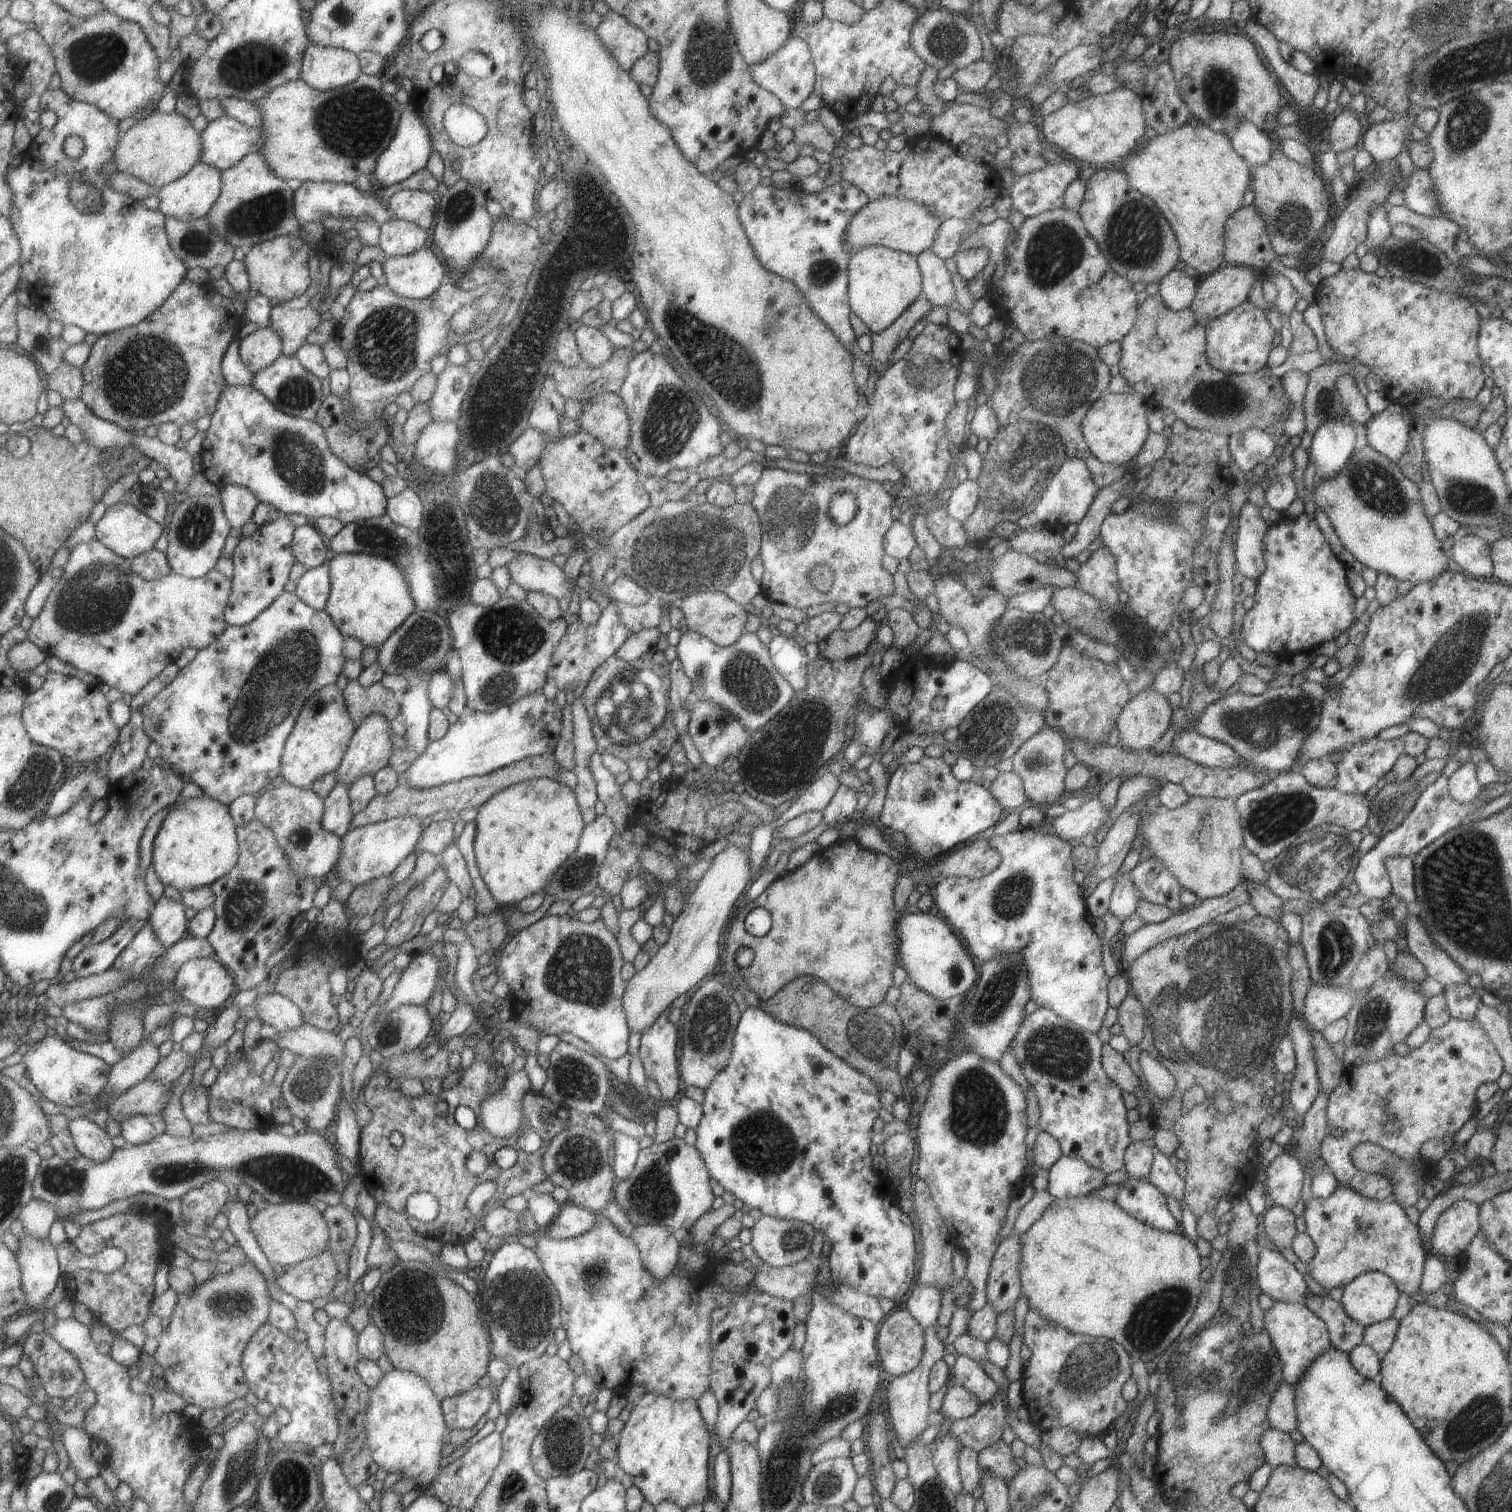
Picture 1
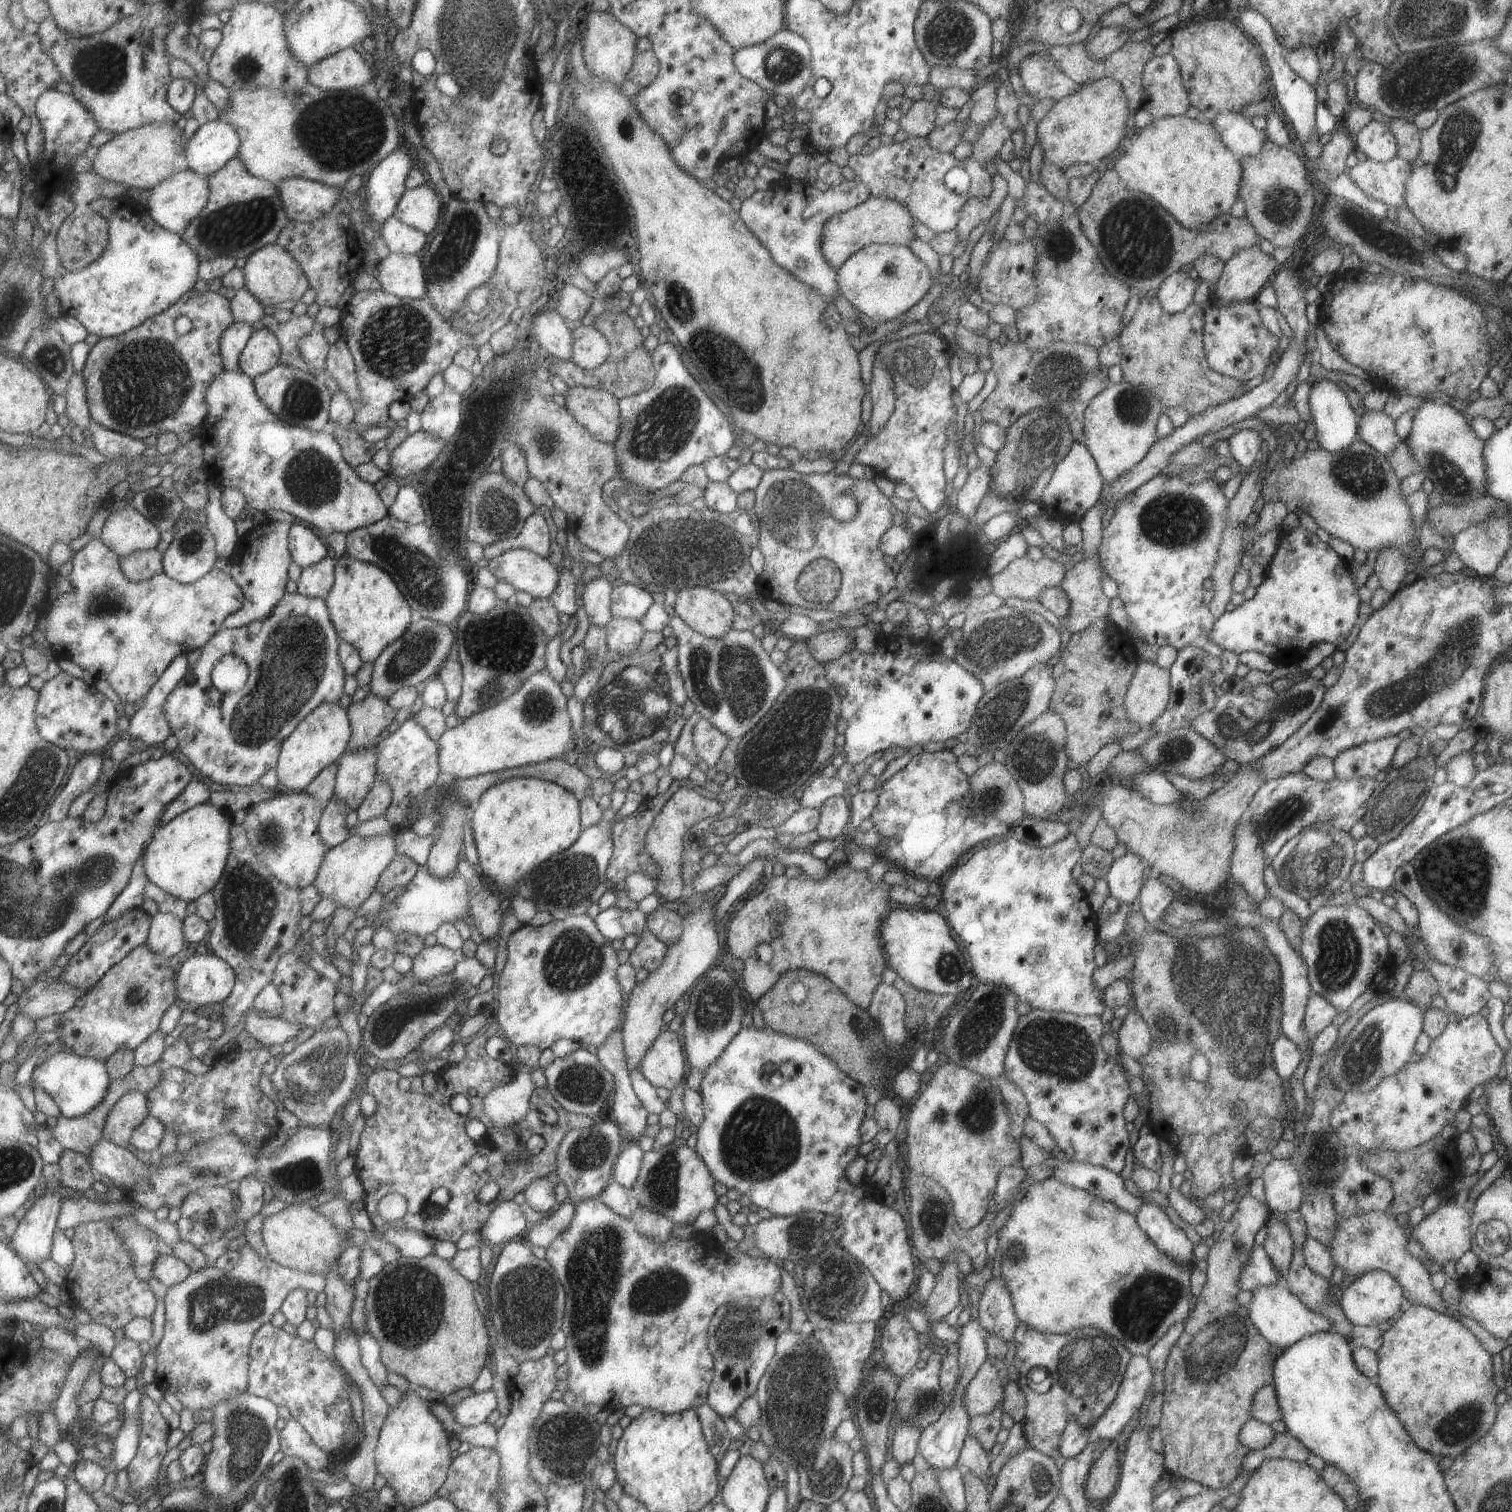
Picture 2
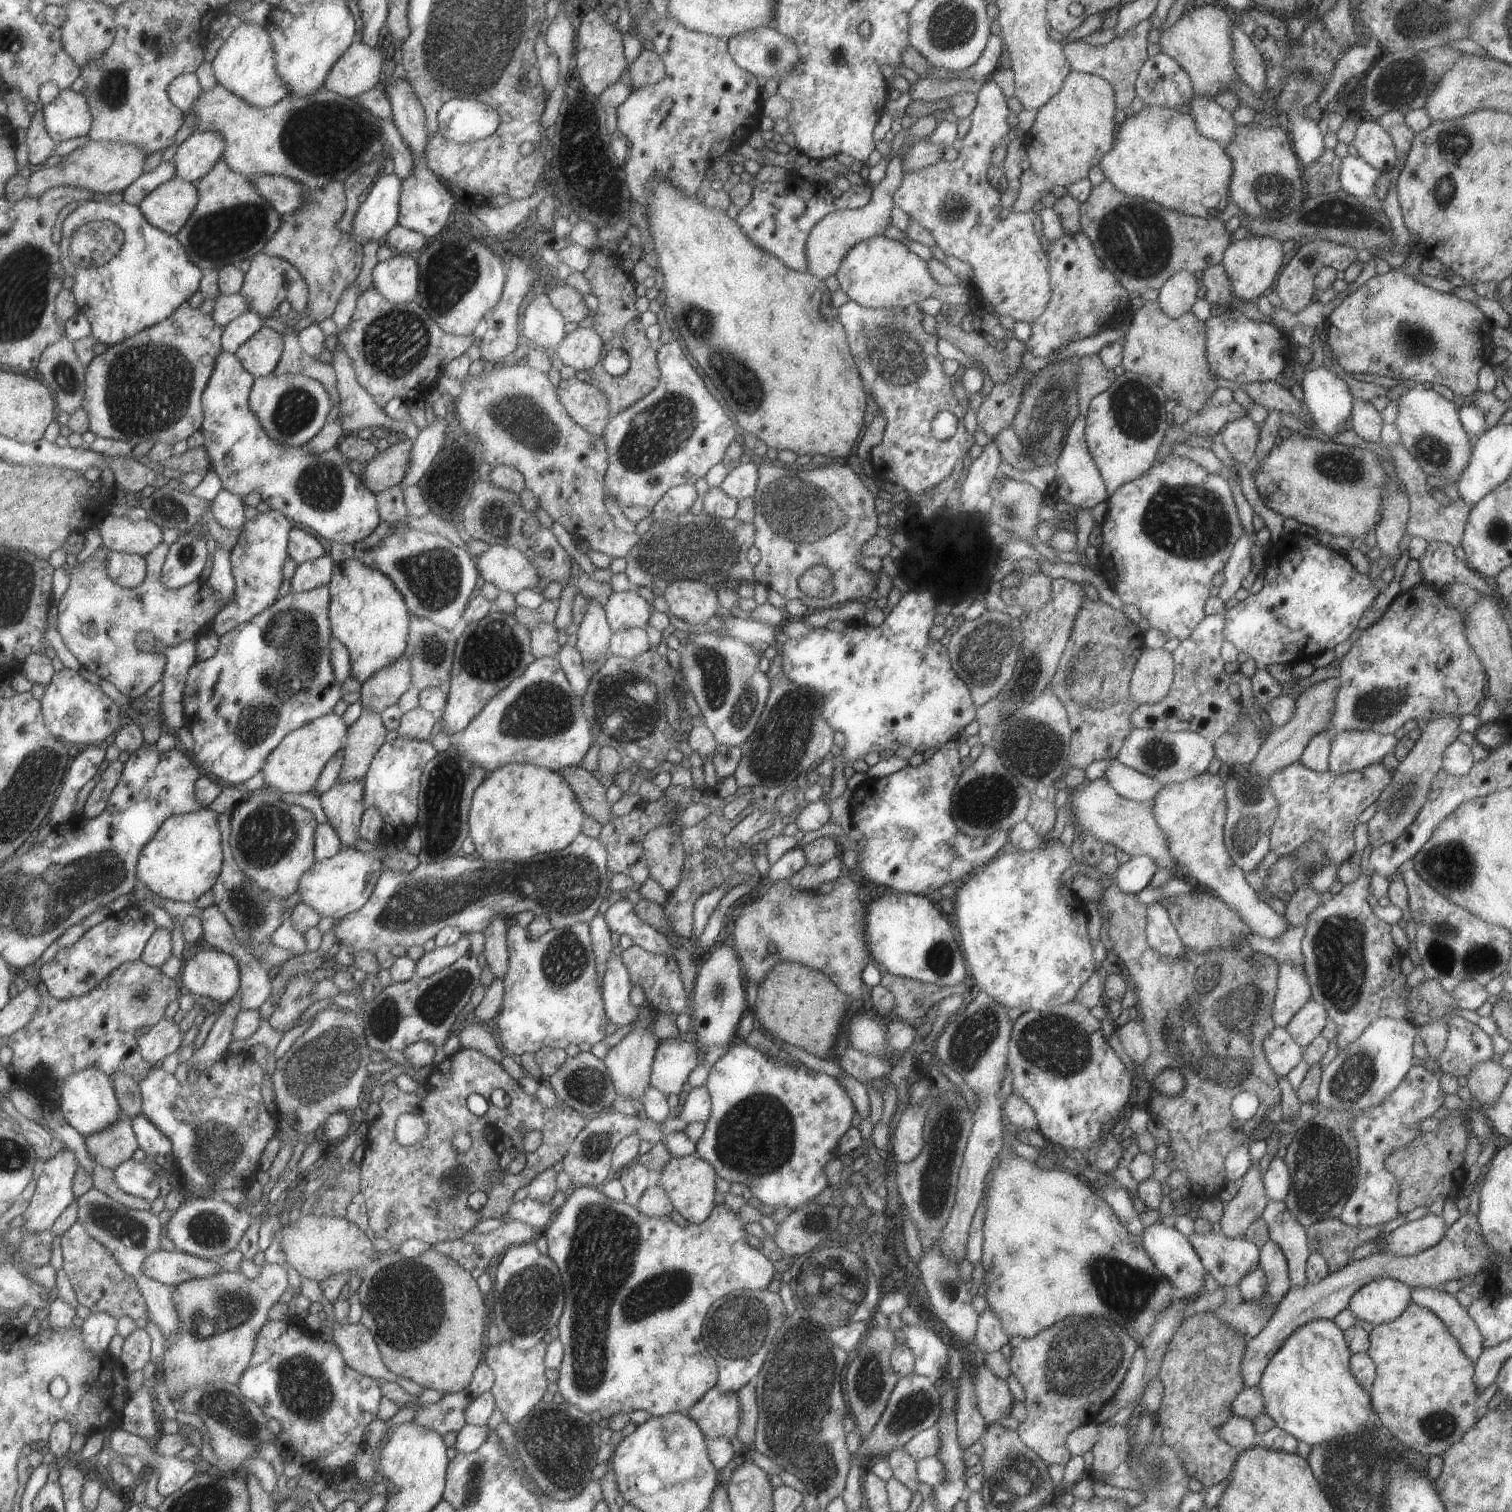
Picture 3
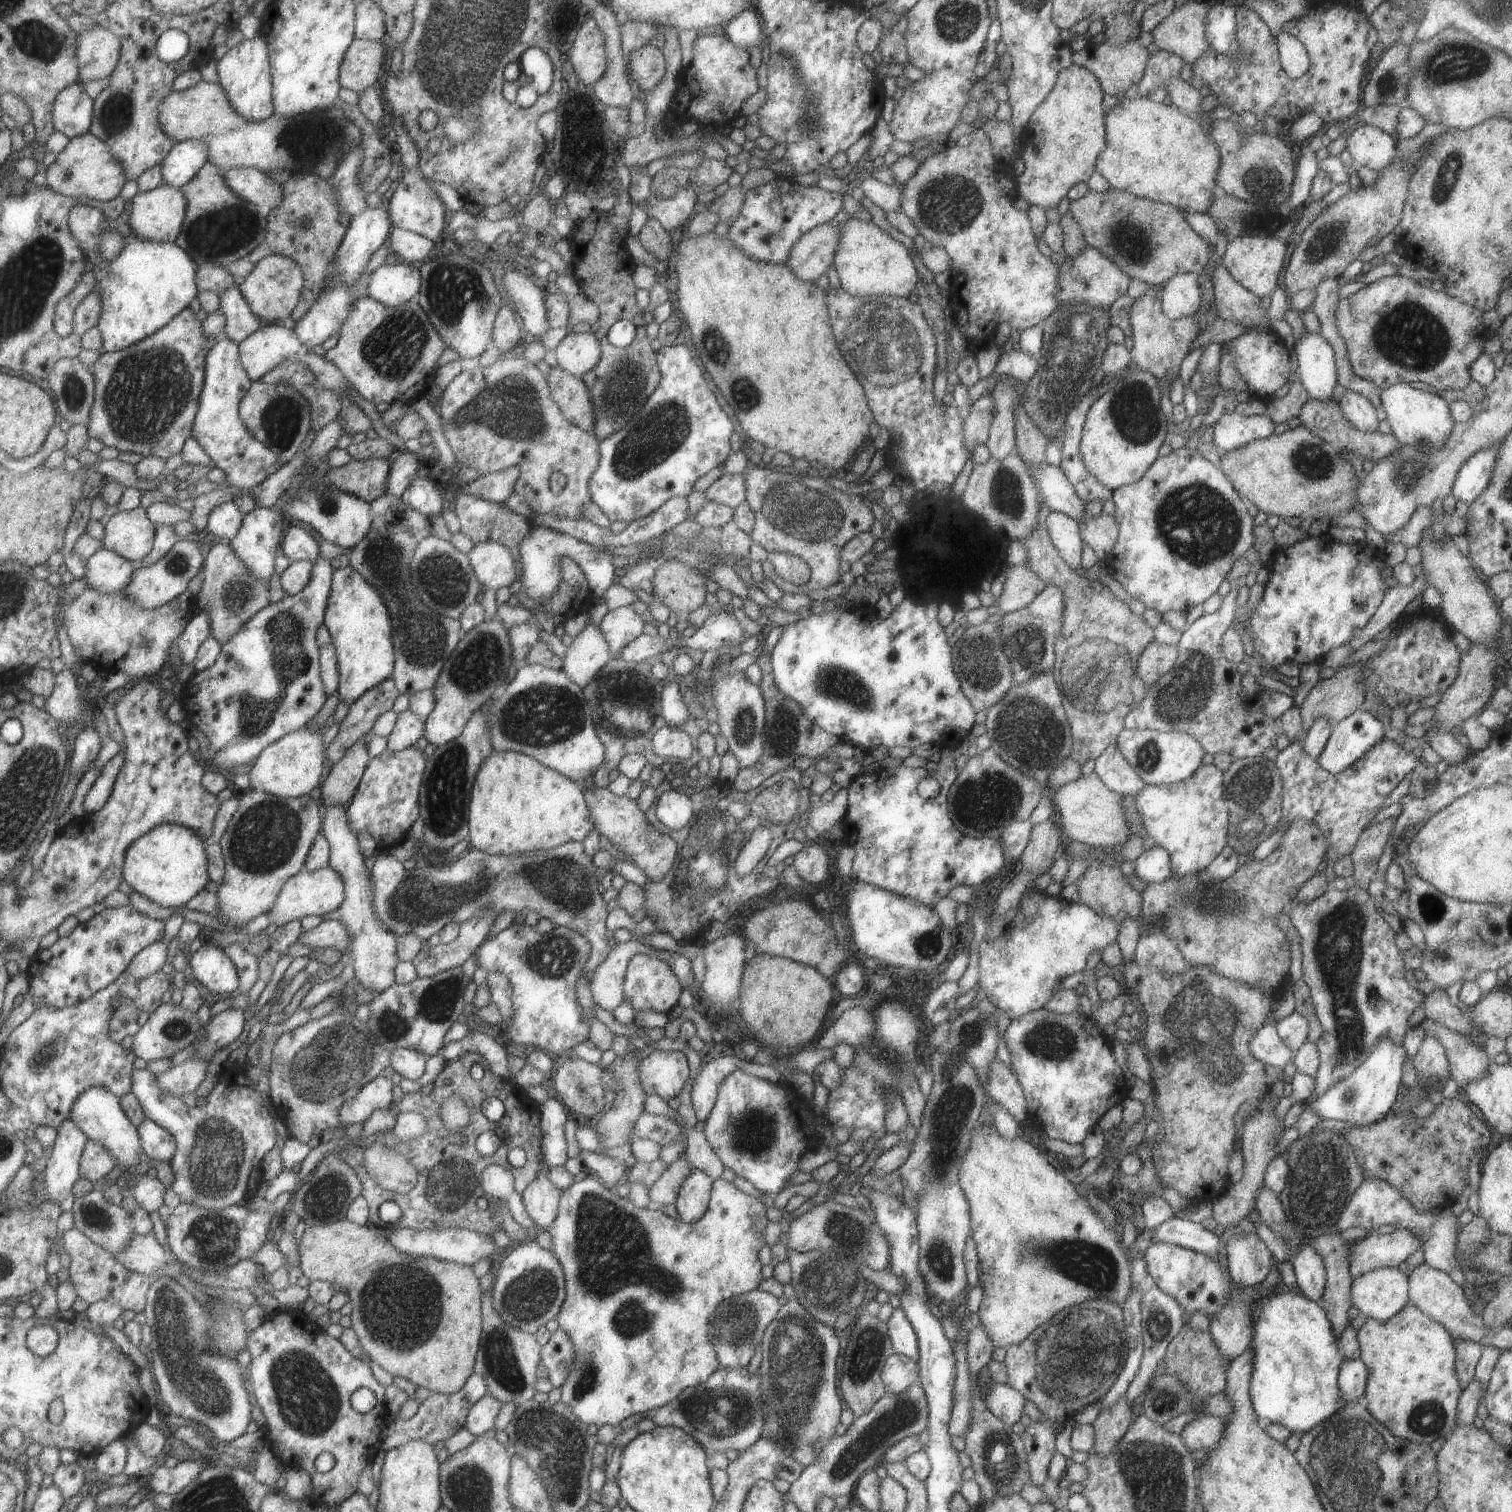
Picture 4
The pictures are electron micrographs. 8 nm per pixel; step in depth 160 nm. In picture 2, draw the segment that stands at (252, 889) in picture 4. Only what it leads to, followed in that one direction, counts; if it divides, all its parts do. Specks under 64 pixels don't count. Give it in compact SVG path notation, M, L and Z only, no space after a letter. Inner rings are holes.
M282 790L282 794L275 799L260 802L248 811L248 817L242 825L248 832L251 846L262 860L262 863L268 866L279 880L287 883L287 886L296 889L305 888L309 884L313 885L318 877L319 869L322 868L323 861L329 850L326 843L323 842L319 828L324 809L325 803L307 791L289 792Z

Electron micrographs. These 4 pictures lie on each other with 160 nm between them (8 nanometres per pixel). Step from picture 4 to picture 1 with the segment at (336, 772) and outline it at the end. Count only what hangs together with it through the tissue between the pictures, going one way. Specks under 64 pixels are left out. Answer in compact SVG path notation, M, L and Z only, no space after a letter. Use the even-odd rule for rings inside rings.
M357 679L349 680L343 691L357 728L372 714L383 715L389 720L400 719L402 716L402 703L397 694L389 690L381 680L368 687L361 686Z

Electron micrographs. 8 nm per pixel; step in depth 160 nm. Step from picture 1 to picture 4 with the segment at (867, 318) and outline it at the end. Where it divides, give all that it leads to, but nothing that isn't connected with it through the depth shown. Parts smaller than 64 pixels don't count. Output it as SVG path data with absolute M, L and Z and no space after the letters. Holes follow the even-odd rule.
M849 218L839 224L840 235L832 258L840 287L856 297L883 296L907 298L909 292L915 292L919 277L908 250L885 233L872 221Z

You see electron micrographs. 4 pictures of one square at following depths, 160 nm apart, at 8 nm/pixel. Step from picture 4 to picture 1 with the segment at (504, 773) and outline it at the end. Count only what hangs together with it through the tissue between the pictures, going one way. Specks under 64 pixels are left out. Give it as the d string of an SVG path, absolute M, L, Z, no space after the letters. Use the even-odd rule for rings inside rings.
M550 778L526 780L504 788L483 803L477 811L477 862L489 890L501 907L516 906L523 898L546 889L558 868L579 848L586 829L578 794L570 786Z

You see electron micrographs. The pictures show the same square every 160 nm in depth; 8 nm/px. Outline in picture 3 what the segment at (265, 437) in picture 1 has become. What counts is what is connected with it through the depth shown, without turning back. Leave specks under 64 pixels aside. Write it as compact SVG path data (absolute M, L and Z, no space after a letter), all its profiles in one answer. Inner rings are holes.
M225 351L218 356L218 360L215 365L214 373L211 375L209 386L205 389L203 396L204 410L206 412L204 418L203 433L206 438L205 447L208 450L209 456L212 460L212 468L217 471L217 474L221 477L222 485L225 490L231 491L233 494L239 495L245 498L247 494L251 494L253 490L257 490L261 496L261 500L265 502L271 509L280 510L283 514L287 515L287 518L295 522L301 522L303 525L307 525L309 528L314 530L314 533L318 533L323 538L330 540L332 543L343 543L346 545L353 545L355 542L365 542L370 539L376 530L382 523L380 518L380 508L378 495L376 495L362 480L359 476L353 474L349 468L347 468L346 456L342 453L339 447L332 448L327 452L313 455L306 450L305 447L284 447L267 434L265 427L262 425L261 419L254 412L250 405L250 394L254 388L255 377L243 366L241 360L237 354Z

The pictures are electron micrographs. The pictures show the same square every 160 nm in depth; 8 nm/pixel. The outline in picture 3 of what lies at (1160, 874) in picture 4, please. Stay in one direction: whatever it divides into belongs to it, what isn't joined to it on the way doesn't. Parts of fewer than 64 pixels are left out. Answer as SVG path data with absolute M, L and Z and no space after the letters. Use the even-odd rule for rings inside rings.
M1147 855L1131 857L1126 863L1118 865L1116 871L1111 874L1117 883L1117 888L1124 893L1138 894L1147 886L1151 876L1155 874L1159 866Z

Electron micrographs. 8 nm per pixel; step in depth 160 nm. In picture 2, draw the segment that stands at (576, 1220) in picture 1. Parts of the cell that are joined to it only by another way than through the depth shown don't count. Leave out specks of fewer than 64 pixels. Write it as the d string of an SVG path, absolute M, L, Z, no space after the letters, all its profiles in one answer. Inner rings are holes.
M576 1203L562 1205L552 1214L543 1218L542 1221L528 1223L525 1234L520 1238L525 1238L527 1242L542 1246L545 1249L561 1234L570 1224L576 1213Z

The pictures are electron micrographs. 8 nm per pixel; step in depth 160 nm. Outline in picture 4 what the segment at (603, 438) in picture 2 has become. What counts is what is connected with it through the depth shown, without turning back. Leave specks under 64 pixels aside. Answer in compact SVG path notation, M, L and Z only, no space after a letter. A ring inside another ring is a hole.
M563 367L551 368L547 374L552 397L575 426L589 431L594 428L593 404L587 383Z

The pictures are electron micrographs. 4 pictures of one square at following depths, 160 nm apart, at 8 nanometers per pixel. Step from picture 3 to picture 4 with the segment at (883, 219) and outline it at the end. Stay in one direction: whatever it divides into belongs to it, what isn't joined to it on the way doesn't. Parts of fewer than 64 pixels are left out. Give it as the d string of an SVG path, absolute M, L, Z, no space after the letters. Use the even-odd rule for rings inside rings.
M839 225L814 226L791 245L783 265L787 265L799 280L813 282L832 264L839 235Z

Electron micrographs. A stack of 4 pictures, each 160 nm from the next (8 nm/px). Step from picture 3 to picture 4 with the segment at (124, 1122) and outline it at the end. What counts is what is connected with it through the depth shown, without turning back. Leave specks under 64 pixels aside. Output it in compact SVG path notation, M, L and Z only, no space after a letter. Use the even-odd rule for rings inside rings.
M90 1140L86 1144L82 1156L80 1177L99 1183L115 1166L118 1166L118 1160L114 1158L108 1148L101 1143Z

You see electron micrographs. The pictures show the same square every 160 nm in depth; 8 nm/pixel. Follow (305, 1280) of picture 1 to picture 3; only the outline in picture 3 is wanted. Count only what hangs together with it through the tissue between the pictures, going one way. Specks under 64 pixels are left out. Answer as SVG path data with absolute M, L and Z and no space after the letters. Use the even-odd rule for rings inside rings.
M267 1263L261 1267L257 1279L247 1278L243 1272L223 1271L213 1277L203 1277L176 1286L175 1298L179 1314L182 1316L181 1330L171 1348L165 1346L163 1358L163 1378L172 1402L188 1390L217 1381L239 1384L243 1373L249 1368L257 1346L259 1333L270 1320L270 1310L283 1292L289 1288L289 1274L283 1266Z

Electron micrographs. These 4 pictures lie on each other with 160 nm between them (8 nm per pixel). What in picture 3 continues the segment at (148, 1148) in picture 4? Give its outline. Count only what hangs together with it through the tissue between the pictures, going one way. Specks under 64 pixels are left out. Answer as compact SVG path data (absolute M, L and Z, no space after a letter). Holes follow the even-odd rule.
M141 1114L133 1120L140 1148L147 1154L170 1158L174 1152L174 1142L147 1115Z

